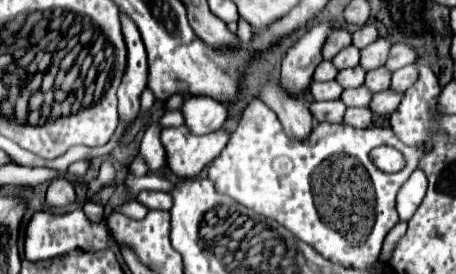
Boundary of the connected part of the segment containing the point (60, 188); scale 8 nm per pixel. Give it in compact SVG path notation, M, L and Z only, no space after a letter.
M60 178L60 180L52 180L50 186L48 186L48 192L46 192L46 202L54 208L60 208L60 206L66 206L70 202L74 202L76 194L74 194L74 186Z

